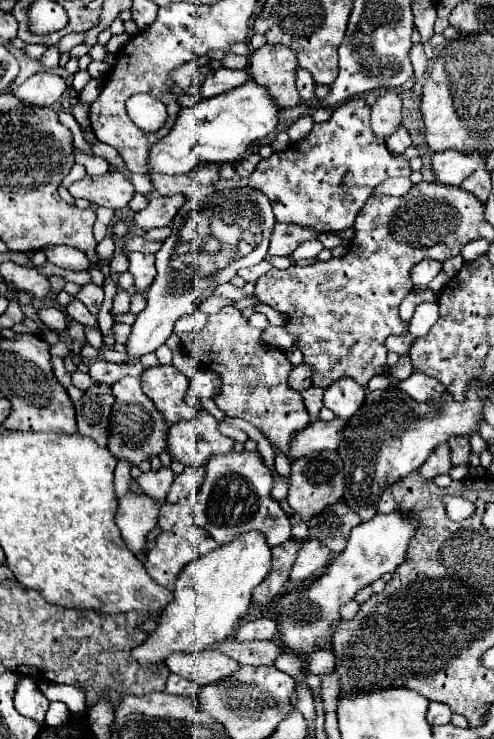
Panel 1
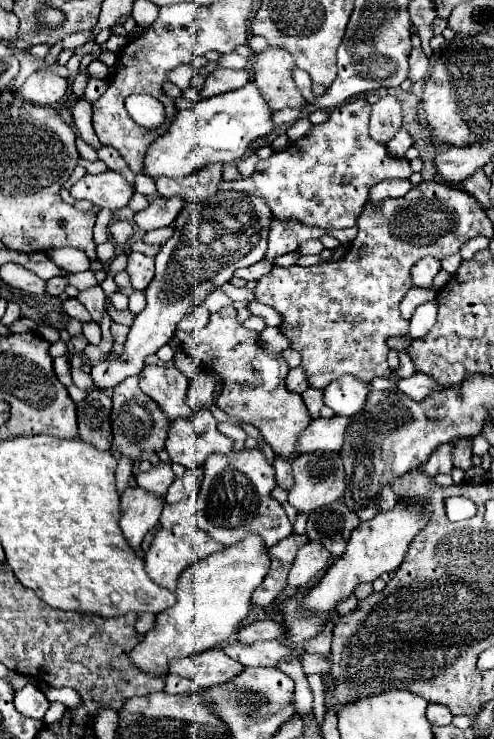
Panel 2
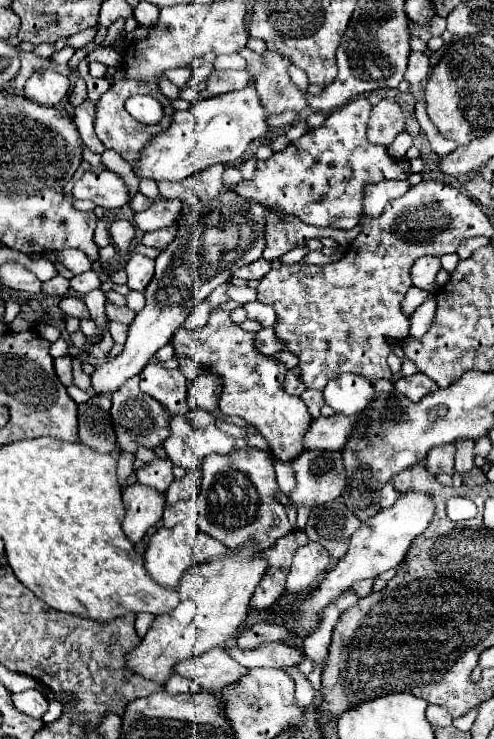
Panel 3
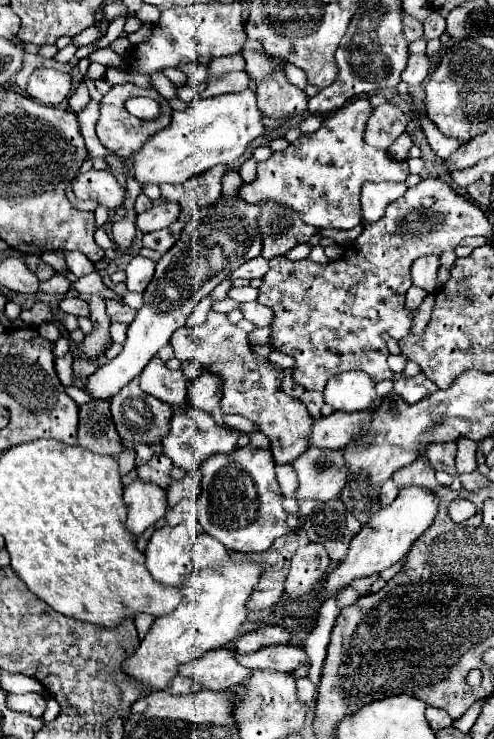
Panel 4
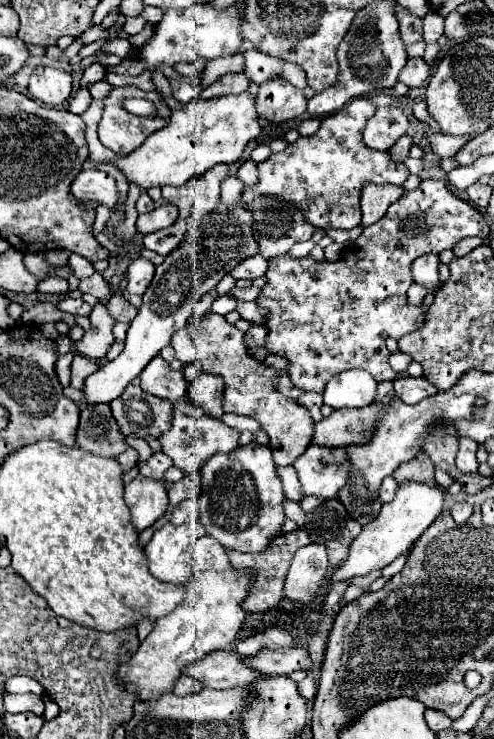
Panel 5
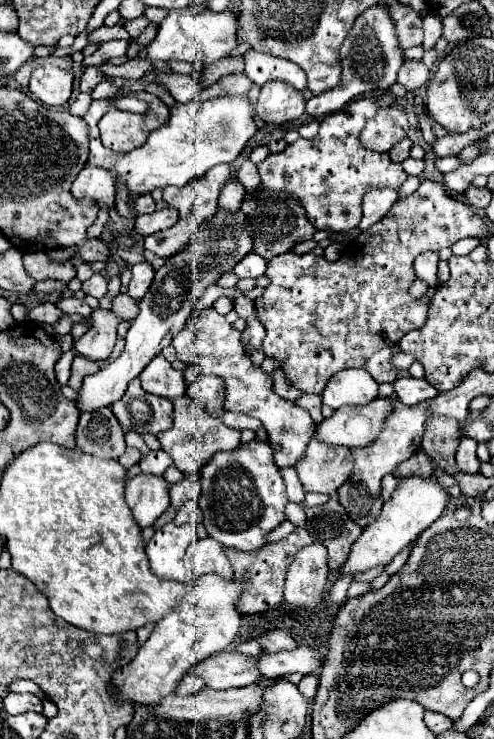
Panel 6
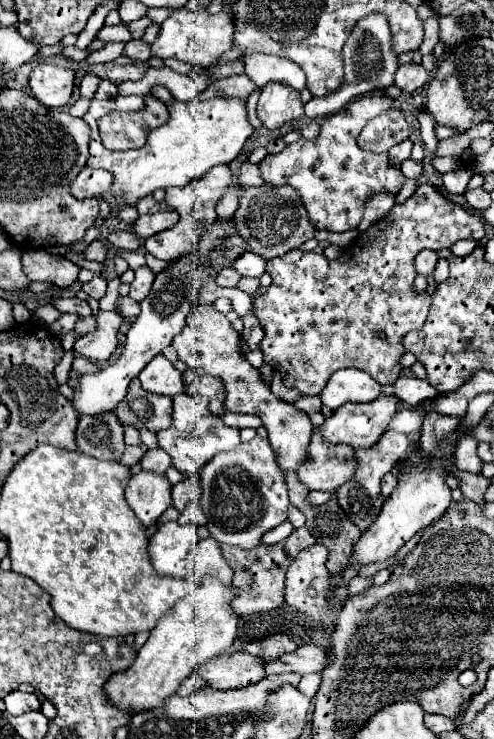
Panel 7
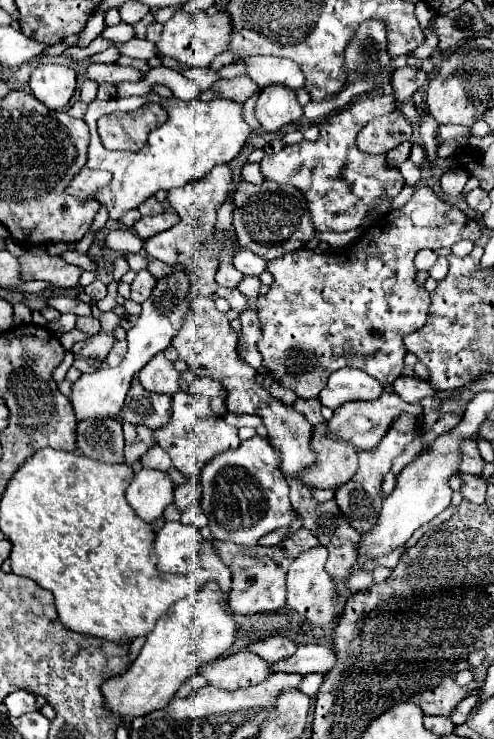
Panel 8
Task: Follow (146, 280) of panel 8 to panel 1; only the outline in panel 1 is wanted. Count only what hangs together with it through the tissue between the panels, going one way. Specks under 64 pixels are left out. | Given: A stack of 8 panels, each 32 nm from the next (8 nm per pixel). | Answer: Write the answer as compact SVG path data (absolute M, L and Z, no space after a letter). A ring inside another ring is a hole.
M132 252L128 256L130 260L130 268L128 272L134 274L134 282L136 288L146 290L154 278L156 278L156 266L154 266L154 254L142 254L142 252Z

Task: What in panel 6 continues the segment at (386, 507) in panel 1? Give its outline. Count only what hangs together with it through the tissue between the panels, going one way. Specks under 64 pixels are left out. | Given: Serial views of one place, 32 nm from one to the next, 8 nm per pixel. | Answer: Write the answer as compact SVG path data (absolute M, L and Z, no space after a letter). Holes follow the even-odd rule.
M392 474L384 476L384 480L382 480L382 490L380 490L380 496L382 496L384 502L392 498L392 492L396 490L396 486L398 486L398 480L396 480Z

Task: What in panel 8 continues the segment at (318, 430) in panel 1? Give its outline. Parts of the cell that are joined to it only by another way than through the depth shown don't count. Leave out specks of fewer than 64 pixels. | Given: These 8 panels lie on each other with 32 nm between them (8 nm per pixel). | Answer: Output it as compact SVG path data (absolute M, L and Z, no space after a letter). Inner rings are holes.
M382 392L380 398L368 400L368 402L348 402L342 404L338 410L334 410L334 416L324 424L326 436L332 440L342 440L354 444L358 450L376 448L376 444L382 440L384 432L388 430L388 424L400 414L400 412L416 412L416 416L422 418L422 406L420 404L408 404L398 394Z

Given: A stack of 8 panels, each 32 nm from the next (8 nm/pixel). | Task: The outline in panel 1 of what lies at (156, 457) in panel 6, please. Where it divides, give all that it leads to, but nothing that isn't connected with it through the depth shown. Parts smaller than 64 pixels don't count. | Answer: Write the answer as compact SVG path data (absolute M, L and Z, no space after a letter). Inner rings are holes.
M160 468L158 472L150 470L150 472L140 474L138 484L146 496L150 496L156 502L164 502L172 480L174 480L174 472L170 468Z

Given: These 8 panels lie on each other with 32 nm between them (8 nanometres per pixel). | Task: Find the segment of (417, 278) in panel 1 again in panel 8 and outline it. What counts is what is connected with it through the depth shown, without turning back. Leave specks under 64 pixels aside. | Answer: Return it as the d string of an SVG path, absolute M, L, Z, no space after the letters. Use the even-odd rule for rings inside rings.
M420 250L418 254L416 254L416 268L420 270L420 272L430 272L430 268L434 266L434 262L436 262L436 258L438 258L438 254L434 252L434 250Z

